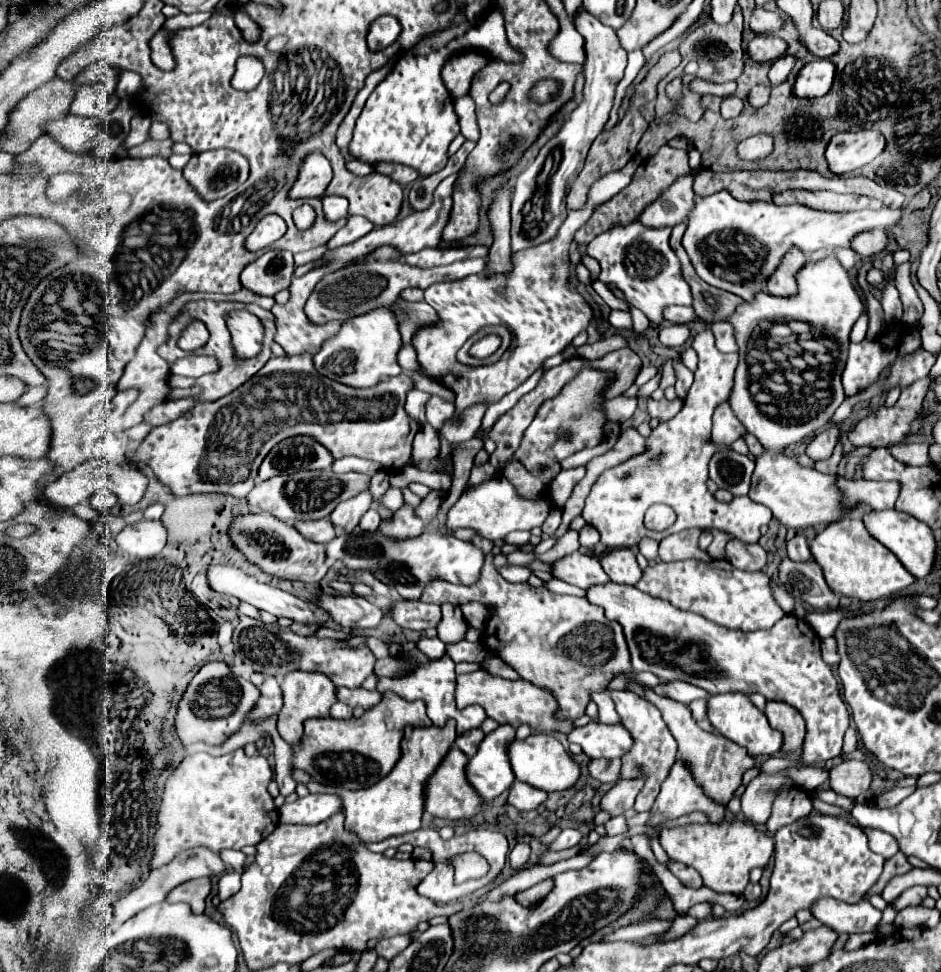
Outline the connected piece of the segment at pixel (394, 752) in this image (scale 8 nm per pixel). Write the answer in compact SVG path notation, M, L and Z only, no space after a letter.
M388 690L384 692L384 702L378 702L372 706L372 710L366 710L364 720L334 720L328 716L310 718L304 722L304 736L298 744L292 746L292 768L308 772L316 782L326 786L346 790L370 788L396 766L404 728L430 724L432 722L428 722L424 702L404 702L404 698Z

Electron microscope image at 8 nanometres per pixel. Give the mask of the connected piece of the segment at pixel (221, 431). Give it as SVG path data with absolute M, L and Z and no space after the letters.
M282 356L270 358L266 366L250 378L242 388L234 390L232 394L212 402L192 408L188 414L180 416L178 420L152 428L150 434L142 440L136 452L130 452L126 458L144 470L144 474L152 474L164 486L170 488L174 496L198 494L198 492L220 492L230 496L246 496L248 490L256 484L258 468L264 456L272 450L276 442L294 434L308 434L314 436L320 444L324 444L334 458L342 456L358 456L366 460L376 460L382 464L384 470L398 470L408 464L412 438L418 432L418 424L408 416L404 410L406 394L414 388L414 382L408 374L400 374L386 382L376 384L368 390L354 390L330 378L324 378L314 370L312 356Z

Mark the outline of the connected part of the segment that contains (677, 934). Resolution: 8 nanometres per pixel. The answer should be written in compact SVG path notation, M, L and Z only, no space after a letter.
M678 916L672 926L664 932L664 942L666 940L674 940L674 938L682 938L682 934L690 932L690 928L694 928L698 924L698 920L694 920L692 916Z

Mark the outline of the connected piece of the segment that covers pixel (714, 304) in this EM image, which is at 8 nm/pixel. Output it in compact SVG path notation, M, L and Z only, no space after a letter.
M676 224L672 228L672 236L670 236L670 246L672 250L676 252L676 256L680 258L682 262L682 274L686 278L686 282L690 284L692 288L692 296L694 296L694 310L700 318L708 320L708 322L720 322L724 318L728 318L734 308L744 302L740 300L738 296L730 294L730 292L724 292L724 290L718 290L718 288L712 288L708 286L704 280L698 278L698 274L694 272L694 266L690 264L690 258L686 254L686 250L682 248L680 240L682 240L682 234L686 230L686 224Z

